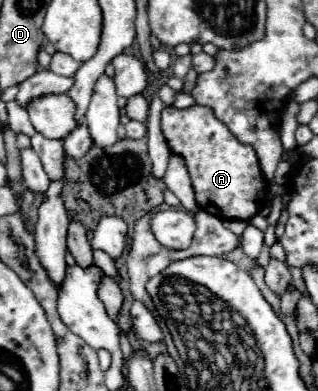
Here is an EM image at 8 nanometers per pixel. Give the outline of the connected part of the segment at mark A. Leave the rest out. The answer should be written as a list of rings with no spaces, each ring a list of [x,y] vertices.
[[[193,104],[185,110],[163,108],[161,130],[173,154],[185,160],[201,210],[221,220],[251,220],[267,204],[267,186],[255,150],[239,144],[229,128],[215,118],[211,108]]]

